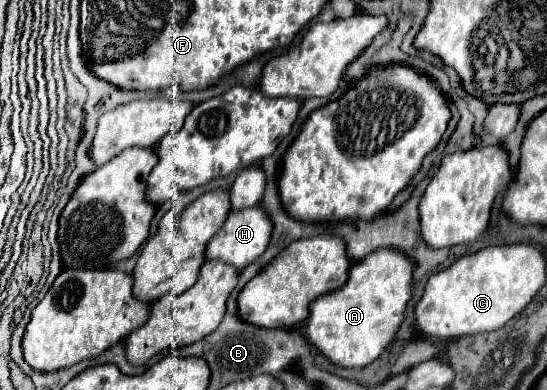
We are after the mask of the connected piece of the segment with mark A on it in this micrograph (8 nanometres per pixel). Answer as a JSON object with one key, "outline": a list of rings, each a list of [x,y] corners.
{"outline":[[[378,249],[354,263],[340,289],[328,291],[310,303],[310,315],[302,327],[304,337],[338,367],[364,367],[378,359],[394,339],[410,299],[414,263],[394,249]]]}

